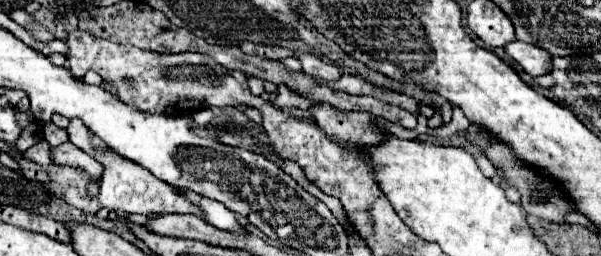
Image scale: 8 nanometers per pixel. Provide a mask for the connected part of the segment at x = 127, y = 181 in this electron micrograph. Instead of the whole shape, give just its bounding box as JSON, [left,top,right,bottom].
[68,120,202,218]

